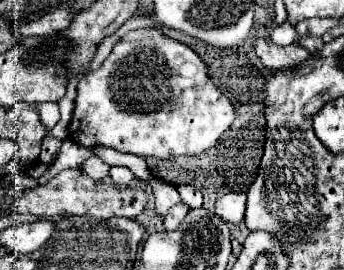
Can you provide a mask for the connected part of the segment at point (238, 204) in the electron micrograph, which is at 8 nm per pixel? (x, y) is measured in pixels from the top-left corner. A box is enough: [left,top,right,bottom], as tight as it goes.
[215,193,247,225]

